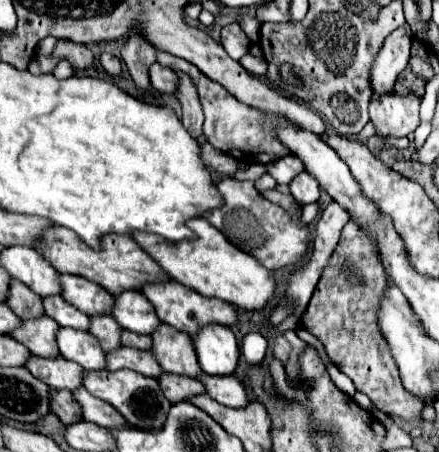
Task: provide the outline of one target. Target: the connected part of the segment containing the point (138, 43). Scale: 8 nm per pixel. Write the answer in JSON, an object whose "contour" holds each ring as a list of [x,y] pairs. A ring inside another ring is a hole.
{"contour":[[[133,30],[133,34],[127,38],[125,46],[121,48],[121,58],[125,60],[135,86],[147,90],[151,86],[147,68],[155,62],[155,48],[149,46],[139,30]]]}

